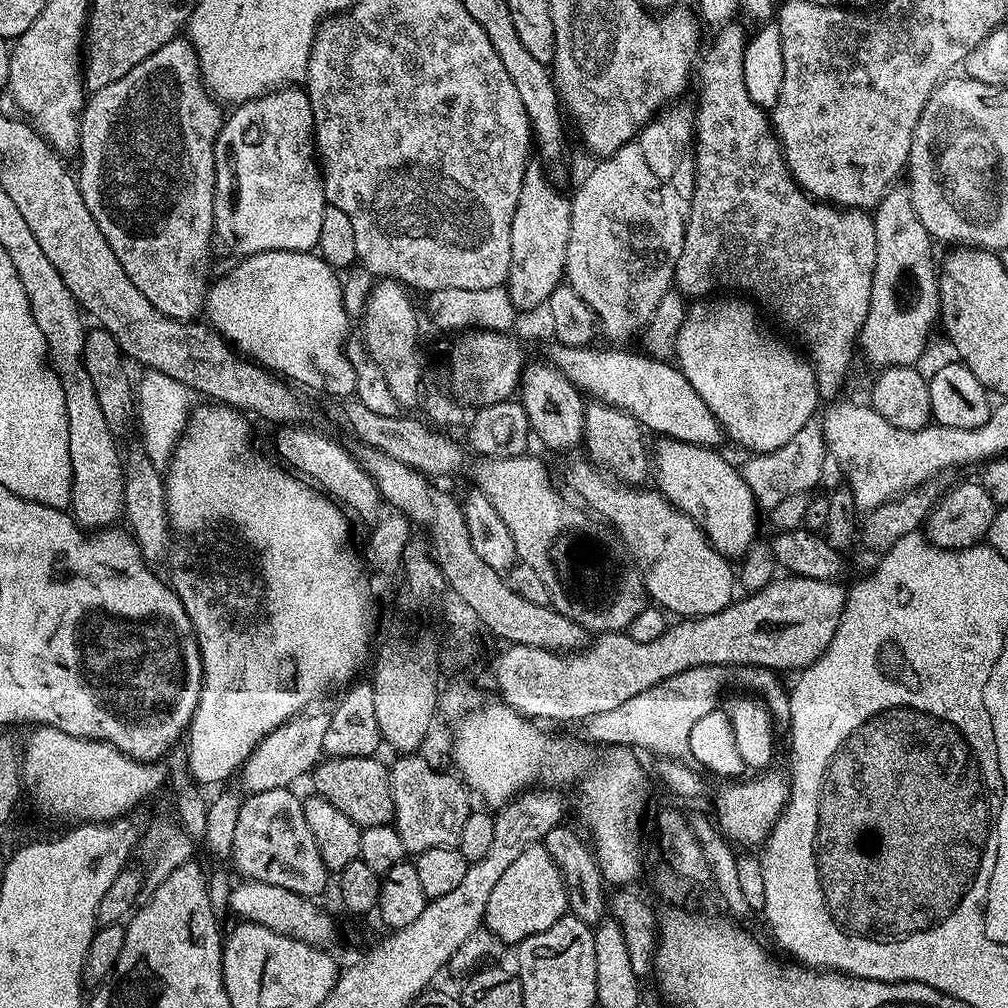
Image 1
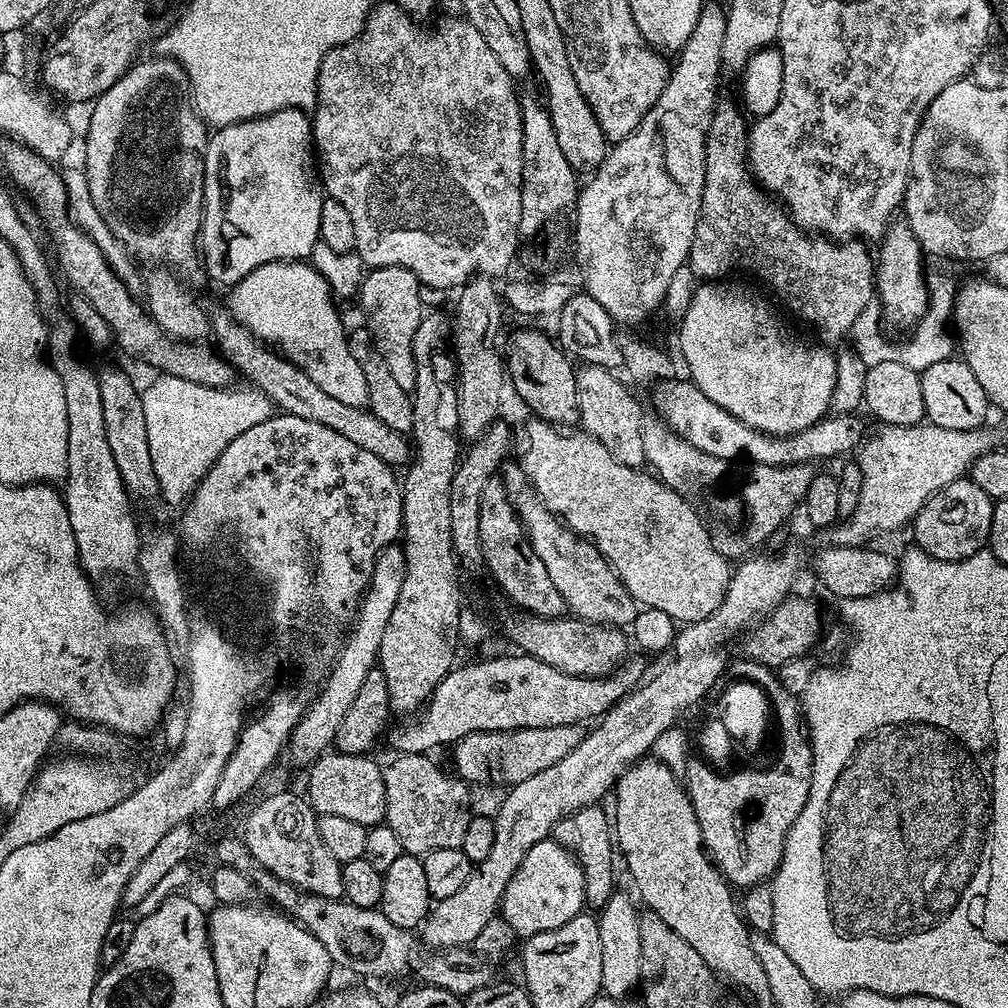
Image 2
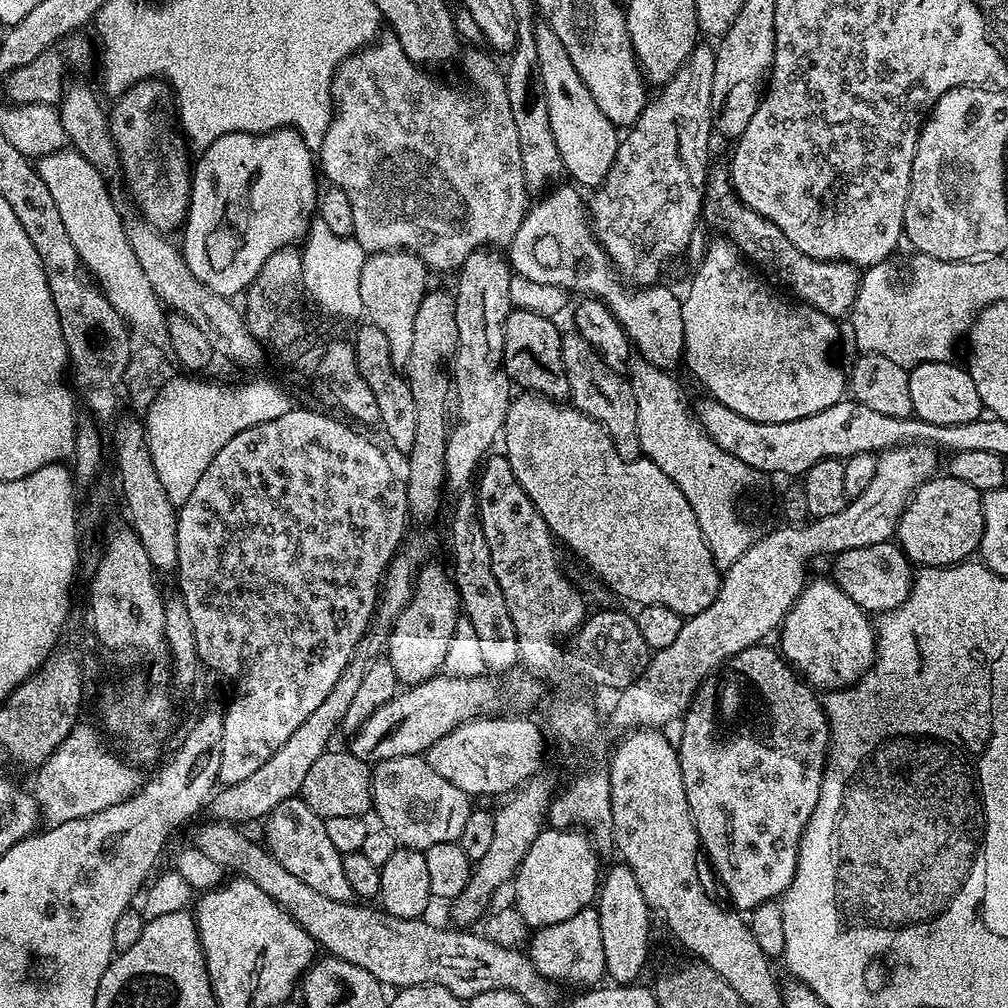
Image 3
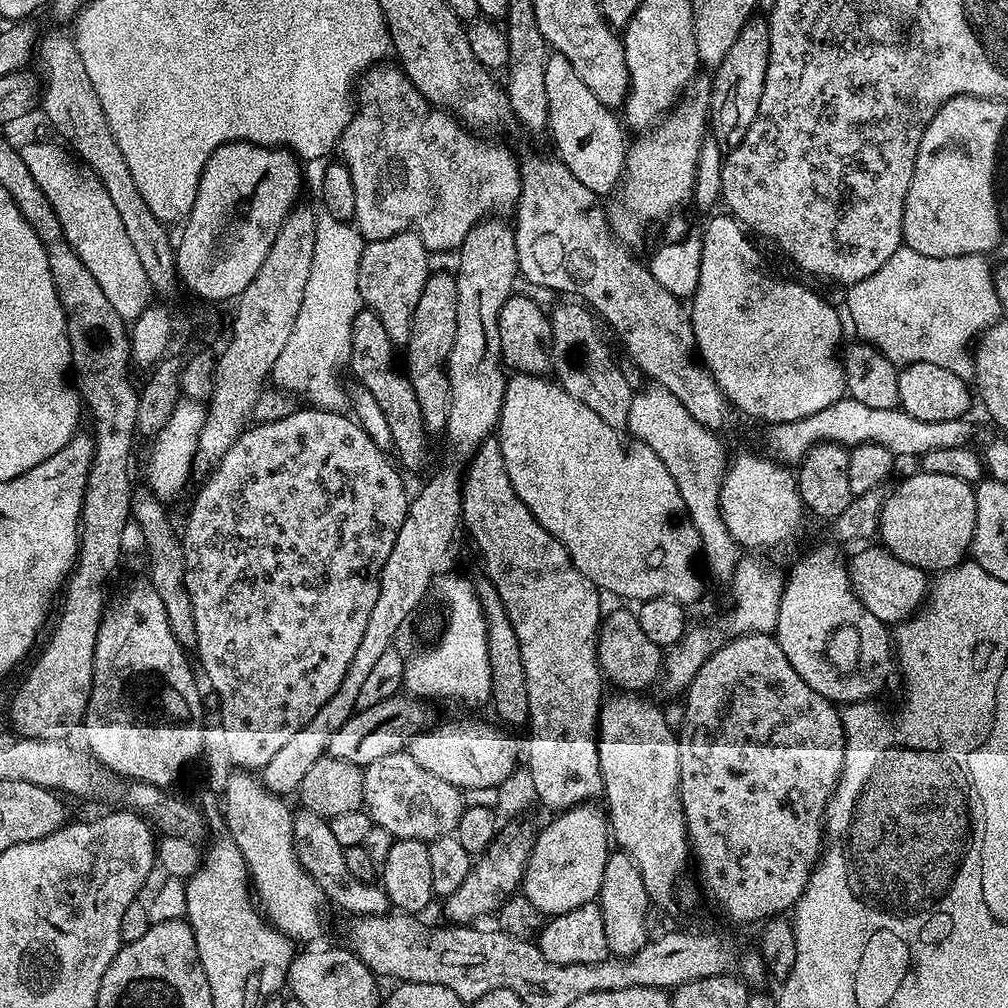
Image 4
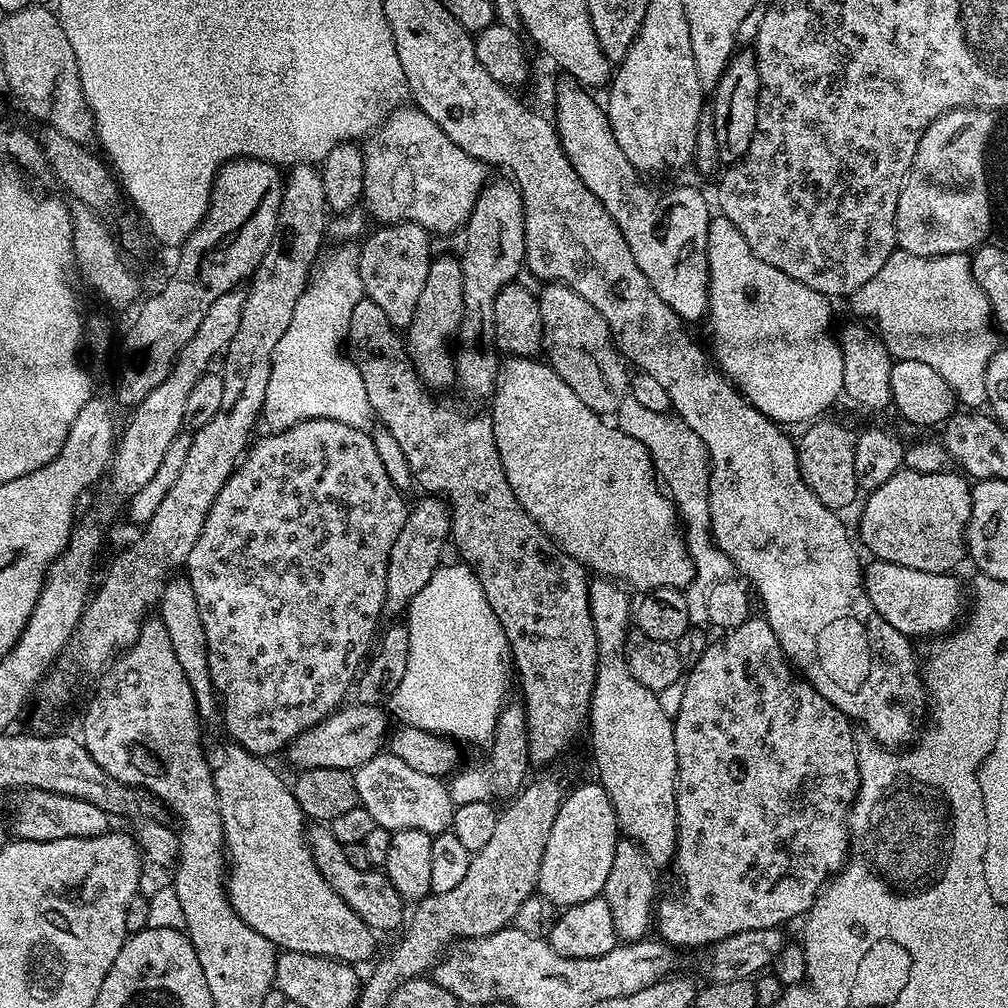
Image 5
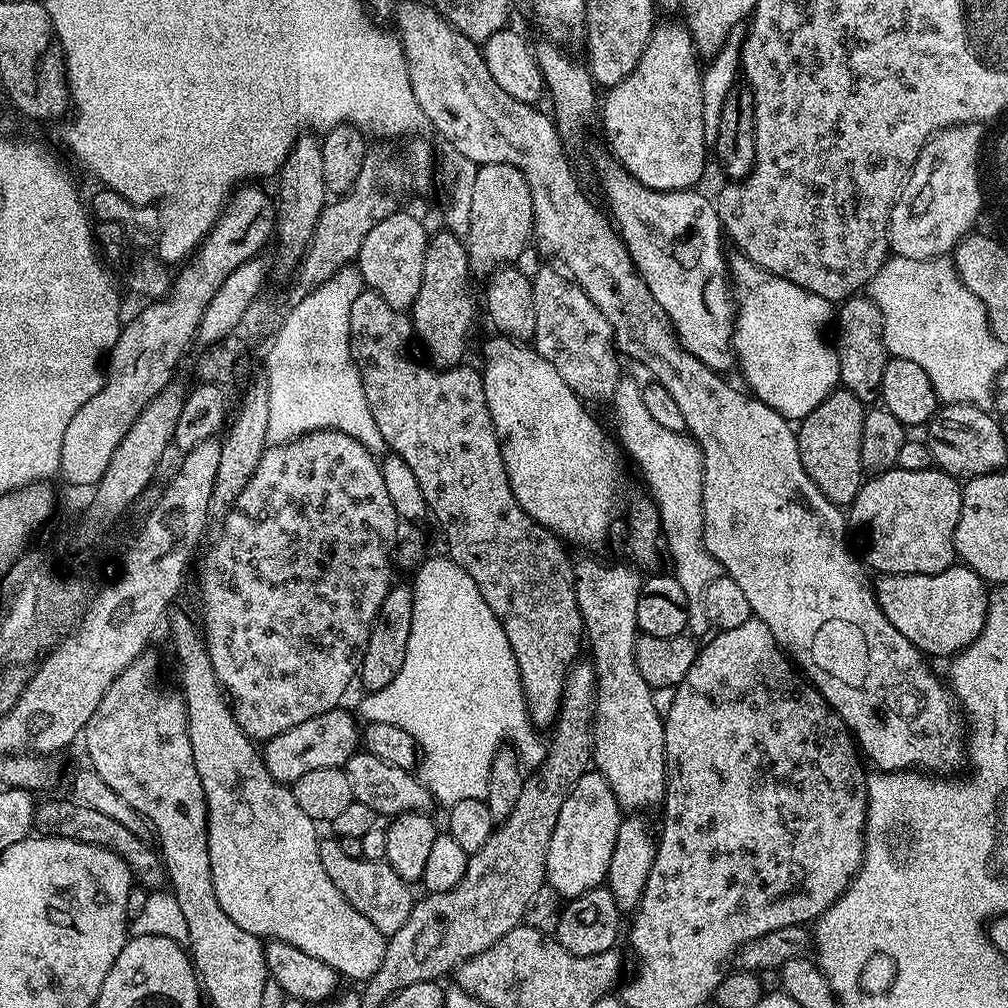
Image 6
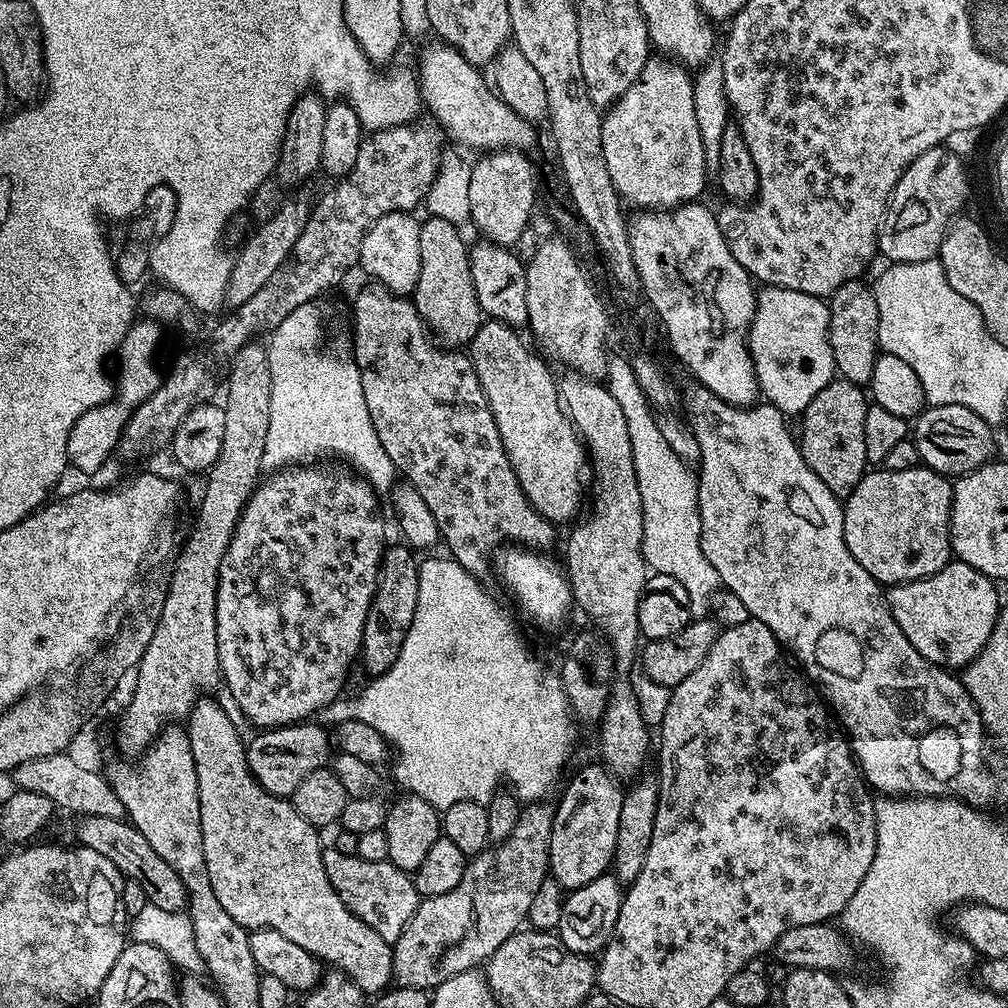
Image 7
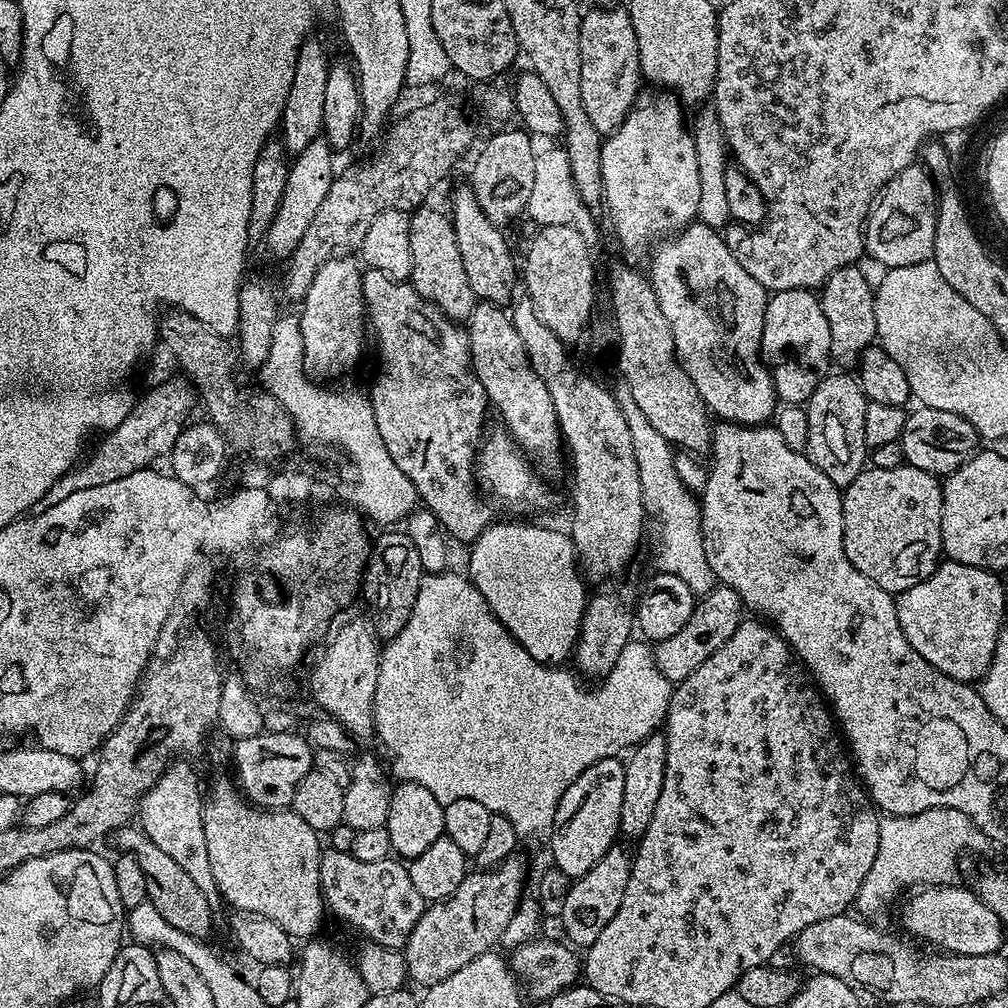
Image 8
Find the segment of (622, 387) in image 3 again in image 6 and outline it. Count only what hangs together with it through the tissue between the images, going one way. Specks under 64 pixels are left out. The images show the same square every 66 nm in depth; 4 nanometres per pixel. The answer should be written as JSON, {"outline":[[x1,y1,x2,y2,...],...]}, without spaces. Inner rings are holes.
{"outline":[[559,267,556,268,540,268,536,276,534,272,531,277,536,323,534,347,552,363,558,374,562,374,566,386,570,386,581,400,611,401,622,369,610,322,606,322,606,314,590,302,586,290,579,288,576,281]]}

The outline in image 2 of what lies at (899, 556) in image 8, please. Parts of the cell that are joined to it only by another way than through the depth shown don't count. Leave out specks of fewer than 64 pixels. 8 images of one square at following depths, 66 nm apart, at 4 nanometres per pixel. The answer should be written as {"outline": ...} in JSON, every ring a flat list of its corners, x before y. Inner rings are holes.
{"outline":[[970,478,950,482,916,511,911,521,915,547,939,560,965,560,985,551,990,538,993,501]]}

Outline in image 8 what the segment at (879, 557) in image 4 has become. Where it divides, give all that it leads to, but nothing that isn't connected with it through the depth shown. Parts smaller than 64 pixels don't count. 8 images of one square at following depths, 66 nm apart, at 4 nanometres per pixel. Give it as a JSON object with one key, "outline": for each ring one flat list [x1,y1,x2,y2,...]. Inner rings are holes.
{"outline":[[953,560,941,563,929,580,895,597,898,622,906,642,942,674,972,684,983,680,1004,624,1004,584,995,572]]}

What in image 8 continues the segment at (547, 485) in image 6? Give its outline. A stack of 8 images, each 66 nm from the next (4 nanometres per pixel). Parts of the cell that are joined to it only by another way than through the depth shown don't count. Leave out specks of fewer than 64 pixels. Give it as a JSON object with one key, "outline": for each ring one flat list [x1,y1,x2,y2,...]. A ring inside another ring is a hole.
{"outline":[[477,303,466,321,466,331,472,371,478,382,482,382,482,390,487,394,495,415,497,412,504,419,503,427,508,435,515,440,521,452,530,457,533,465,541,469,558,467,562,437,554,402,550,398,550,390,546,390,546,382,534,374,526,346,522,346,522,338,518,338,518,330,514,330,511,315,499,304]]}

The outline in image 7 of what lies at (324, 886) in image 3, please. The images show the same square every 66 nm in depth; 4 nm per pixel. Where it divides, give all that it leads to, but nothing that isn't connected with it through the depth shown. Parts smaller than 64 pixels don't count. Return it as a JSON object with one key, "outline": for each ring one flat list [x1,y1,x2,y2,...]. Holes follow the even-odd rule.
{"outline":[[328,846,324,848,324,869,326,878,330,878,338,898,342,898,346,907,390,942,400,937,422,899,416,892,415,879,389,860,366,862,361,856,338,854,335,846]]}

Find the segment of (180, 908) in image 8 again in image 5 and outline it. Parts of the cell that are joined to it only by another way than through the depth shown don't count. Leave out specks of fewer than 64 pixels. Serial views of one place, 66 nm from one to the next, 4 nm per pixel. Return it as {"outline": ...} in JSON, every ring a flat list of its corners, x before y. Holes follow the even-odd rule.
{"outline":[[29,788,21,791,16,800,16,809,12,812,12,836,18,840,34,842,54,842,58,838,88,838,101,836,109,831,110,817,94,802,79,800,66,794,54,794,50,790]]}

